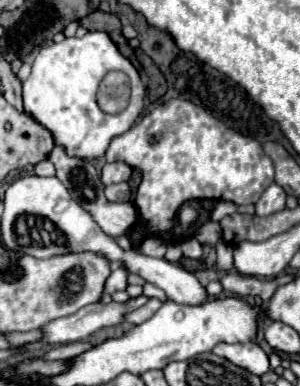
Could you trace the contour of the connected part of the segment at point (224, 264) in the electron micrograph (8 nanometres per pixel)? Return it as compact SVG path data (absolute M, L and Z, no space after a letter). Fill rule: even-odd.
M220 240L216 244L216 252L218 252L218 270L224 270L224 272L230 272L234 266L232 266L232 246L228 246L224 240Z

